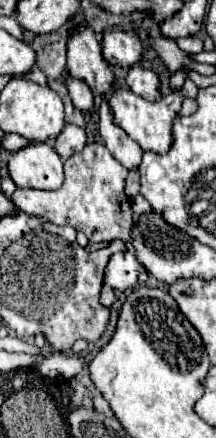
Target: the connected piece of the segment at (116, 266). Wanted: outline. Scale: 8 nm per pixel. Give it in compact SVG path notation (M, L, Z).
M121 251L111 255L109 263L105 265L105 277L103 283L113 287L115 291L127 291L137 285L137 273L141 265L131 251Z

